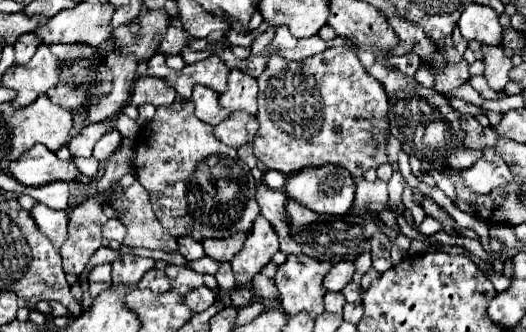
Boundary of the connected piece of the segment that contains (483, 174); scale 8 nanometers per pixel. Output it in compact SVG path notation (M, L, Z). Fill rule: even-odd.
M486 148L484 156L472 168L462 170L460 176L466 180L466 184L474 192L488 194L492 188L510 180L510 170L506 168L504 160L492 148Z

